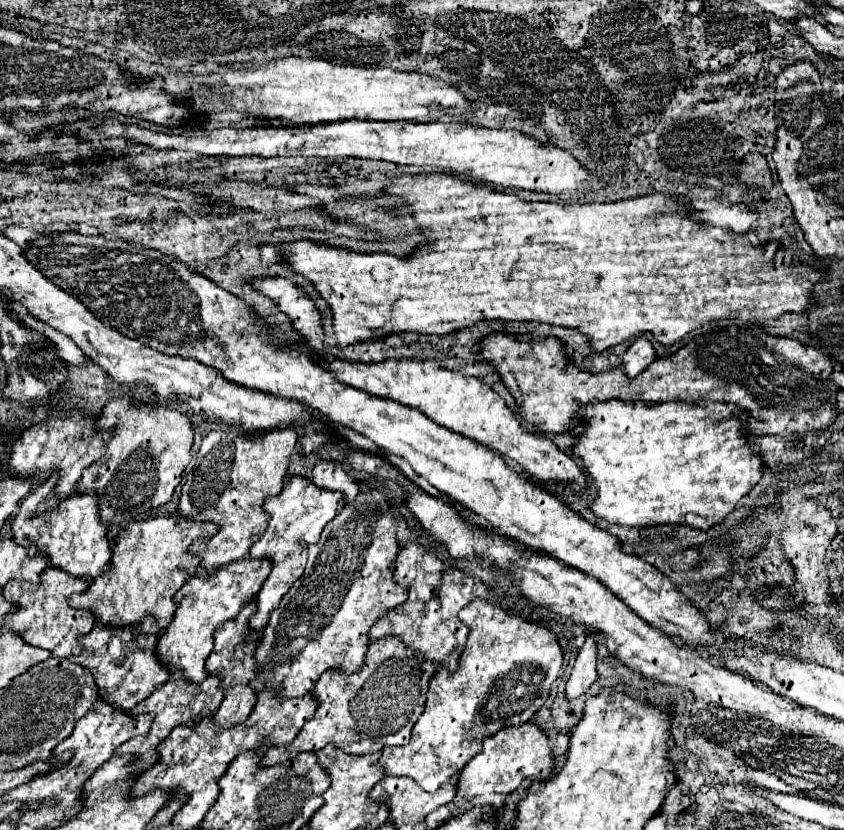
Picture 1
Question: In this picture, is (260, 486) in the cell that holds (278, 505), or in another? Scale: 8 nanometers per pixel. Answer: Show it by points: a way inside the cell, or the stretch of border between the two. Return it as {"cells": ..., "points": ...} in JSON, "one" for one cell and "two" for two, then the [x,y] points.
{"cells":"two","points":[[259,540],[261,539],[261,534],[265,533],[269,523],[269,515],[263,508],[265,500],[269,496],[278,495],[284,488],[287,478]]}

